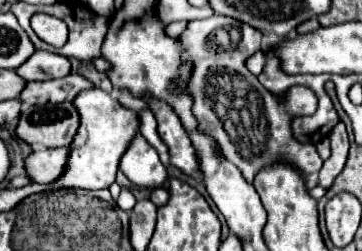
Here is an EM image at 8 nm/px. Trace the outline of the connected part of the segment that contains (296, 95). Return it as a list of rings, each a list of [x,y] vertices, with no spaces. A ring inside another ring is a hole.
[[[211,16],[187,22],[179,42],[183,46],[181,60],[191,64],[191,76],[181,88],[193,98],[197,128],[221,146],[221,156],[229,158],[245,174],[249,184],[253,184],[253,178],[265,166],[273,166],[279,160],[297,168],[303,176],[321,170],[323,160],[315,146],[295,140],[291,130],[293,118],[317,112],[317,96],[313,90],[293,86],[285,94],[269,94],[245,66],[249,54],[261,48],[263,34],[259,30],[227,16]]]

